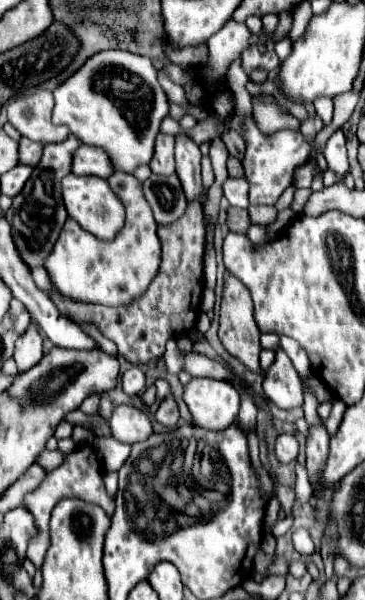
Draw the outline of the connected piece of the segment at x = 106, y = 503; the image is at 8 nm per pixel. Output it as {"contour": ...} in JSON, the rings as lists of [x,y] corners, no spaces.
{"contour":[[[85,445],[85,447],[77,447],[75,451],[71,451],[67,455],[67,459],[55,471],[47,473],[43,483],[35,491],[31,491],[31,495],[25,495],[25,499],[23,499],[23,507],[27,507],[27,511],[31,511],[31,515],[35,519],[35,525],[39,527],[35,539],[31,539],[31,543],[27,547],[27,557],[35,563],[35,567],[43,565],[43,559],[45,559],[45,553],[47,553],[47,547],[49,547],[49,517],[51,517],[51,511],[65,497],[83,499],[87,503],[101,505],[107,511],[107,515],[113,517],[115,497],[109,495],[107,489],[105,489],[103,465],[101,465],[101,461],[99,461],[99,457],[97,457],[93,447]]]}

